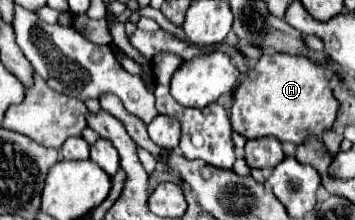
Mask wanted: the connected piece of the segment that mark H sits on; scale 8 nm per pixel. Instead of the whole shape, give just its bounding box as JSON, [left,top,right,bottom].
[232,53,338,145]

